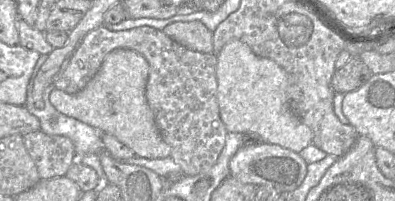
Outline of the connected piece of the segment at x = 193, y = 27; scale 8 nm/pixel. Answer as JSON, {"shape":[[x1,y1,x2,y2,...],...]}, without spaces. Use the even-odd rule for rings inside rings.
{"shape":[[200,21,174,22,162,31,190,50,202,53,213,52,213,33]]}

